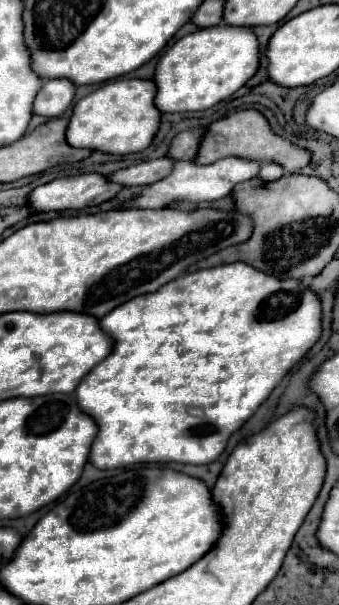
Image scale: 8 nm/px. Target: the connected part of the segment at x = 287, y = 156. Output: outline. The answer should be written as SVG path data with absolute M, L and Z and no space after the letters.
M255 108L249 110L239 110L223 120L217 120L209 126L201 150L197 154L197 164L211 164L219 158L225 156L241 156L241 158L251 158L251 160L261 160L261 162L279 162L285 172L299 172L303 166L311 162L311 152L305 148L299 148L291 144L289 140L277 136L269 124L269 120Z

